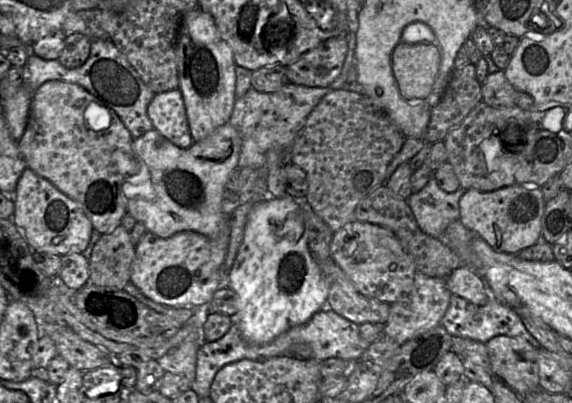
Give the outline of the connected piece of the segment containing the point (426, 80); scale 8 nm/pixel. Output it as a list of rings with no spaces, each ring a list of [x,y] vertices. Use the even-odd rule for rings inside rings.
[[[422,38],[399,42],[391,54],[391,67],[401,99],[412,103],[426,97],[440,67],[438,48]]]

